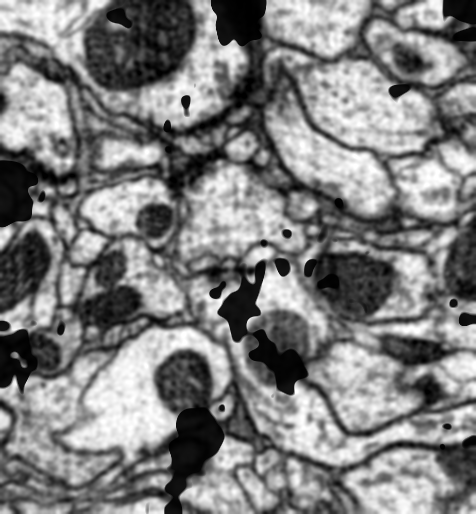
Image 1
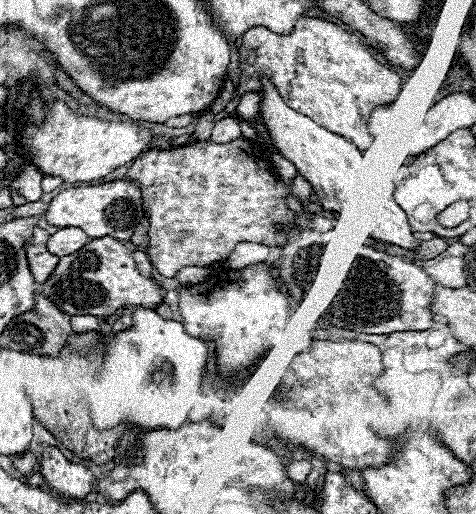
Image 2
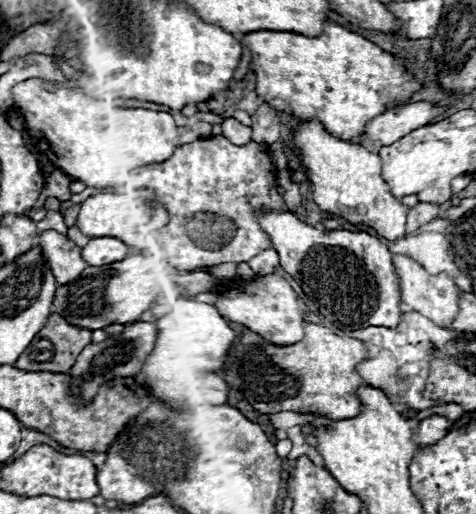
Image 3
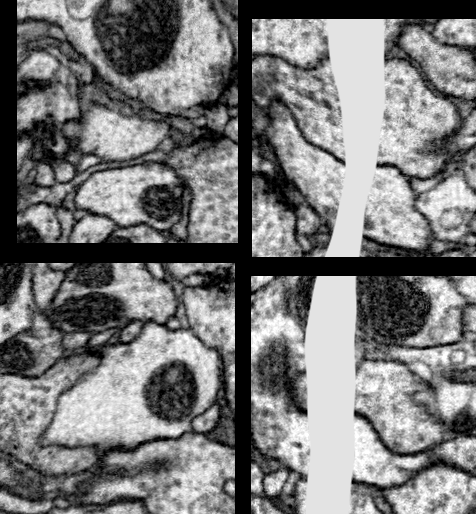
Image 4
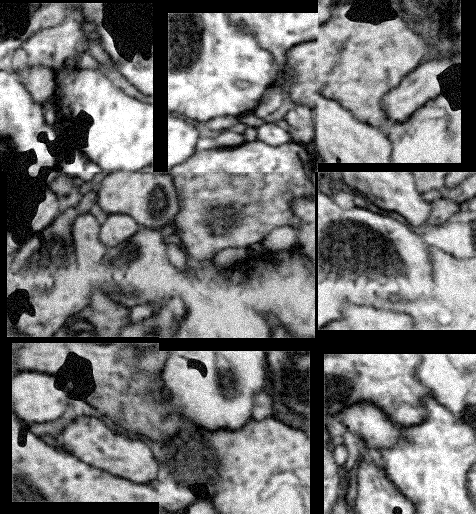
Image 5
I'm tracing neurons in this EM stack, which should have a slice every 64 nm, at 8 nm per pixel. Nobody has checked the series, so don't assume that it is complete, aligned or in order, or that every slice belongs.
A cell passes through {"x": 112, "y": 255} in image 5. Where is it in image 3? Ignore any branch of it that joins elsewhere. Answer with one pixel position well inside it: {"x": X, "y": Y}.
{"x": 119, "y": 293}

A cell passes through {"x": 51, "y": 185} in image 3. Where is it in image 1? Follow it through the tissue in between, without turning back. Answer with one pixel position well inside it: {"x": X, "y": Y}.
{"x": 69, "y": 187}

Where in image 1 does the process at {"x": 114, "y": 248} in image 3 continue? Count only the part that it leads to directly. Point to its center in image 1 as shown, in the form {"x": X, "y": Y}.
{"x": 89, "y": 245}

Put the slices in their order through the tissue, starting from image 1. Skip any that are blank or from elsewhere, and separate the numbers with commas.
1, 4, 2, 5, 3

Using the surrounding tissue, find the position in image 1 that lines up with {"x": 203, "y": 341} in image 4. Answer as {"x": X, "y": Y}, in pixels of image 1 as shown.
{"x": 210, "y": 333}

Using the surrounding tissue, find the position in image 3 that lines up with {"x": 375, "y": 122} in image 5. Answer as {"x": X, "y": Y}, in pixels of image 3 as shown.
{"x": 365, "y": 142}

